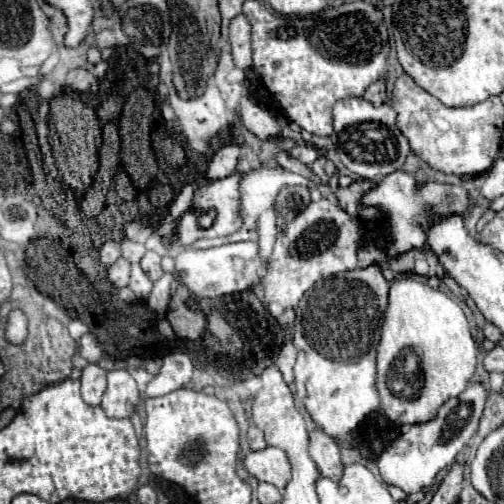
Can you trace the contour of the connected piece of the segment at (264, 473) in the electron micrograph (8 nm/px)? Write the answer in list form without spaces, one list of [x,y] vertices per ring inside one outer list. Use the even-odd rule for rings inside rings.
[[[265,447],[261,451],[251,451],[245,457],[245,469],[257,479],[271,483],[279,489],[287,485],[291,479],[291,463],[285,455],[285,451],[277,447]]]

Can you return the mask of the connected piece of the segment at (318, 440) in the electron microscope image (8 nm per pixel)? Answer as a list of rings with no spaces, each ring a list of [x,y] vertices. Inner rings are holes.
[[[315,429],[309,435],[309,453],[323,477],[329,477],[331,481],[341,479],[343,463],[339,455],[339,445],[335,445],[335,441],[331,441],[331,437],[327,437],[321,429]]]

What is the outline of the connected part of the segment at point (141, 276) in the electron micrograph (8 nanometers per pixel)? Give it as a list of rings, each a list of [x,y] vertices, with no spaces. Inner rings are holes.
[[[135,263],[133,269],[131,269],[131,281],[129,281],[129,289],[137,295],[137,299],[147,299],[149,293],[151,293],[151,287],[149,287],[149,281],[147,281],[147,275],[143,273],[141,265]]]

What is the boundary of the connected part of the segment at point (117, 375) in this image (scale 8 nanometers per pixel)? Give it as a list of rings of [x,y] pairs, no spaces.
[[[117,369],[107,375],[107,389],[103,393],[101,409],[109,417],[131,417],[139,403],[139,389],[127,369]]]

